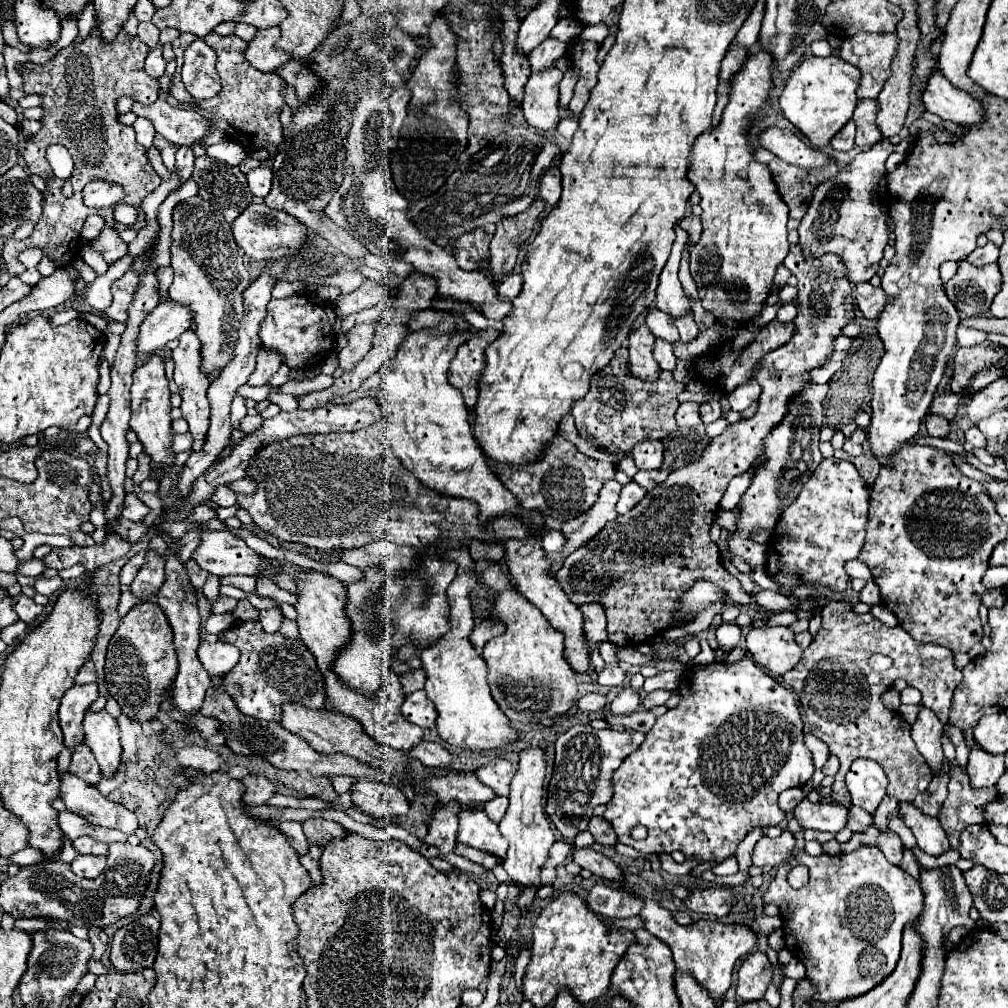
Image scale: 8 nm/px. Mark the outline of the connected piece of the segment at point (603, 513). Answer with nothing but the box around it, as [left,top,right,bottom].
[560,479,622,557]

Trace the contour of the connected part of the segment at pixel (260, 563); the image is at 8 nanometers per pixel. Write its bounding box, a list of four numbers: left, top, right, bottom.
[194,531,282,577]

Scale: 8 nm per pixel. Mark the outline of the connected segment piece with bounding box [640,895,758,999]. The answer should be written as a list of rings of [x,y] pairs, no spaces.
[[[644,895],[644,901],[646,905],[640,911],[640,917],[646,921],[646,929],[672,949],[674,963],[680,971],[690,973],[702,987],[708,989],[714,999],[720,999],[730,987],[730,975],[734,971],[736,961],[756,951],[758,935],[744,925],[728,925],[714,919],[698,919],[690,925],[678,925],[672,919],[670,911],[658,905],[652,897]]]

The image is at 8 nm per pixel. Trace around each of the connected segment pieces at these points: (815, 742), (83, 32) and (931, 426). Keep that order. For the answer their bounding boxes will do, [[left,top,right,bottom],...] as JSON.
[[804,733,830,769],[76,1,96,41],[926,413,950,437]]

